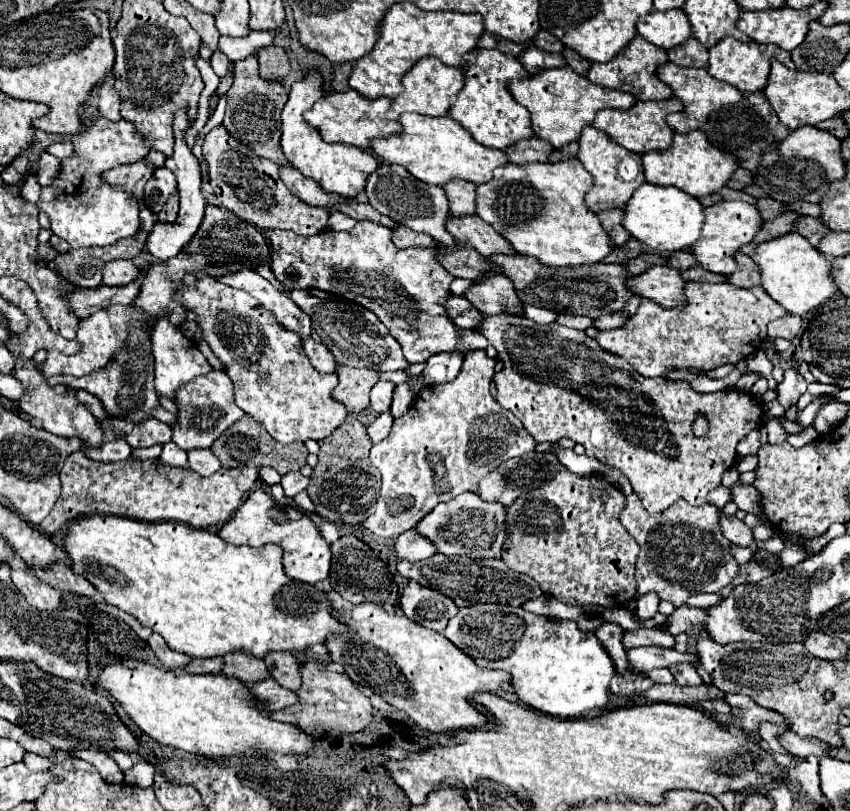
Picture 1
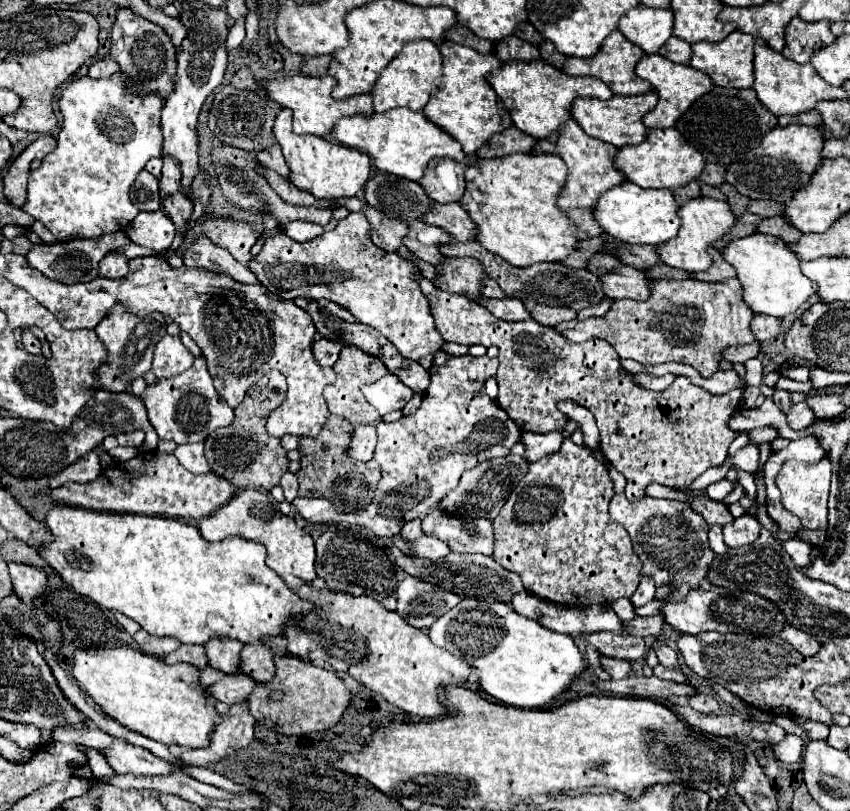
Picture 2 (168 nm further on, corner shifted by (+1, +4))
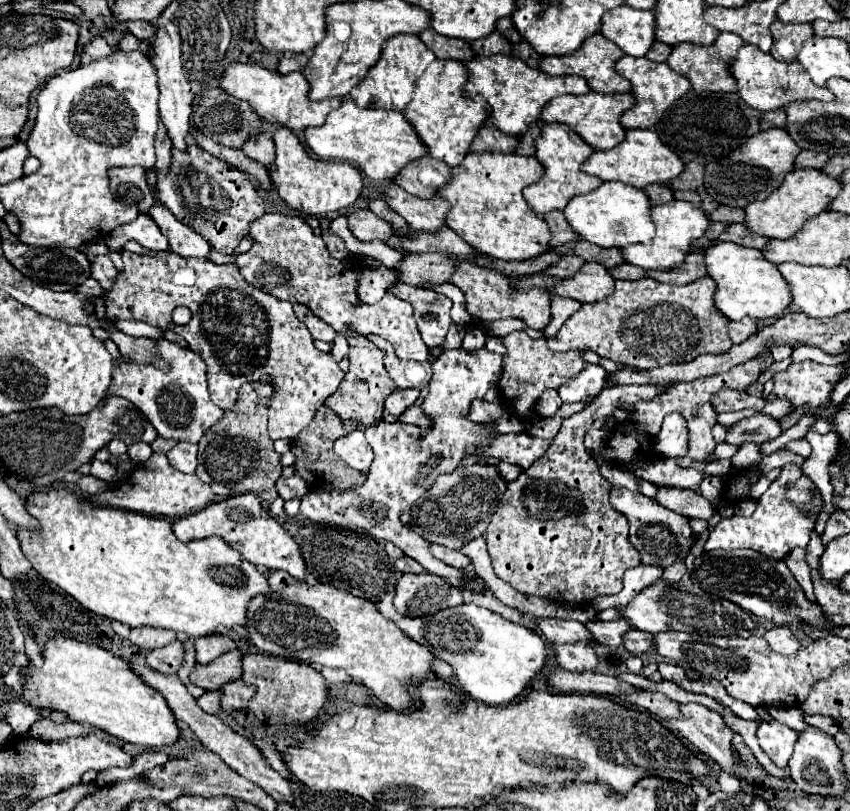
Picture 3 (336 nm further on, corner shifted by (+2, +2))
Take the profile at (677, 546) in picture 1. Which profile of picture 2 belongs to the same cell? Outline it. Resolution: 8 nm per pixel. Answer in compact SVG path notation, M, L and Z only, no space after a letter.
M615 494L611 504L609 504L609 514L611 520L621 524L633 542L633 548L643 564L641 568L641 576L649 576L653 578L655 586L671 586L671 594L675 594L681 584L689 584L689 588L699 588L701 580L707 578L709 574L709 564L715 558L715 552L709 546L709 524L705 522L705 518L697 512L693 512L689 502L679 502L679 500L659 500L659 498L645 498L641 502L629 502L627 496Z

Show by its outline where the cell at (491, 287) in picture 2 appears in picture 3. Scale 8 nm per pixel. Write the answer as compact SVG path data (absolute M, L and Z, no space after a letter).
M464 260L456 264L456 272L448 282L464 292L466 310L478 320L496 322L502 318L520 318L528 328L534 330L542 330L550 322L550 292L544 288L516 288L514 280L508 276Z

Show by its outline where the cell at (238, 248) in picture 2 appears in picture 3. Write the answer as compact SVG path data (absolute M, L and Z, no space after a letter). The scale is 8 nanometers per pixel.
M188 144L186 152L172 146L172 170L156 174L156 200L222 254L232 254L248 232L250 222L264 214L264 200L254 190L248 174L210 156L196 144Z

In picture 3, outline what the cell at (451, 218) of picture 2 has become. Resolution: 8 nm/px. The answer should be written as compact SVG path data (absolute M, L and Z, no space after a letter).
M394 182L386 184L382 196L388 202L388 206L408 222L412 230L426 230L426 232L438 230L440 226L444 226L444 220L450 208L450 204L440 196L424 200L404 192Z

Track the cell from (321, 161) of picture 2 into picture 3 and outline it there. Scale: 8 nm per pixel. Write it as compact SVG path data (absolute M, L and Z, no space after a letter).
M280 128L274 134L276 160L270 168L270 178L278 196L286 206L304 212L306 216L326 216L330 212L344 210L352 206L362 192L362 174L348 162L324 162L306 152L300 140L288 130Z

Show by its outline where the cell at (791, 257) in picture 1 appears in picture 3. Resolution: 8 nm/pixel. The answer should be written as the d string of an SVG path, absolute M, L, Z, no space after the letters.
M722 242L706 248L704 266L708 270L708 276L716 282L716 310L720 310L720 314L724 314L724 318L728 320L742 320L744 316L756 320L780 316L792 302L790 288L778 272L776 264L766 262L760 250L744 248L732 242Z

